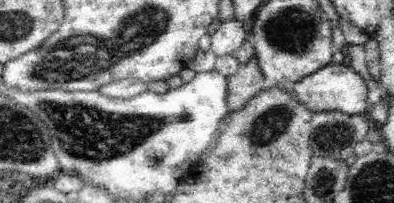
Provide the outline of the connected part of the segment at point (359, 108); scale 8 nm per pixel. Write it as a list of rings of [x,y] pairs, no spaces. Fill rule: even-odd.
[[[334,61],[313,72],[303,79],[297,81],[279,84],[295,102],[311,110],[313,113],[324,111],[338,111],[347,115],[365,115],[367,109],[368,89],[363,78],[347,64],[336,64]]]

